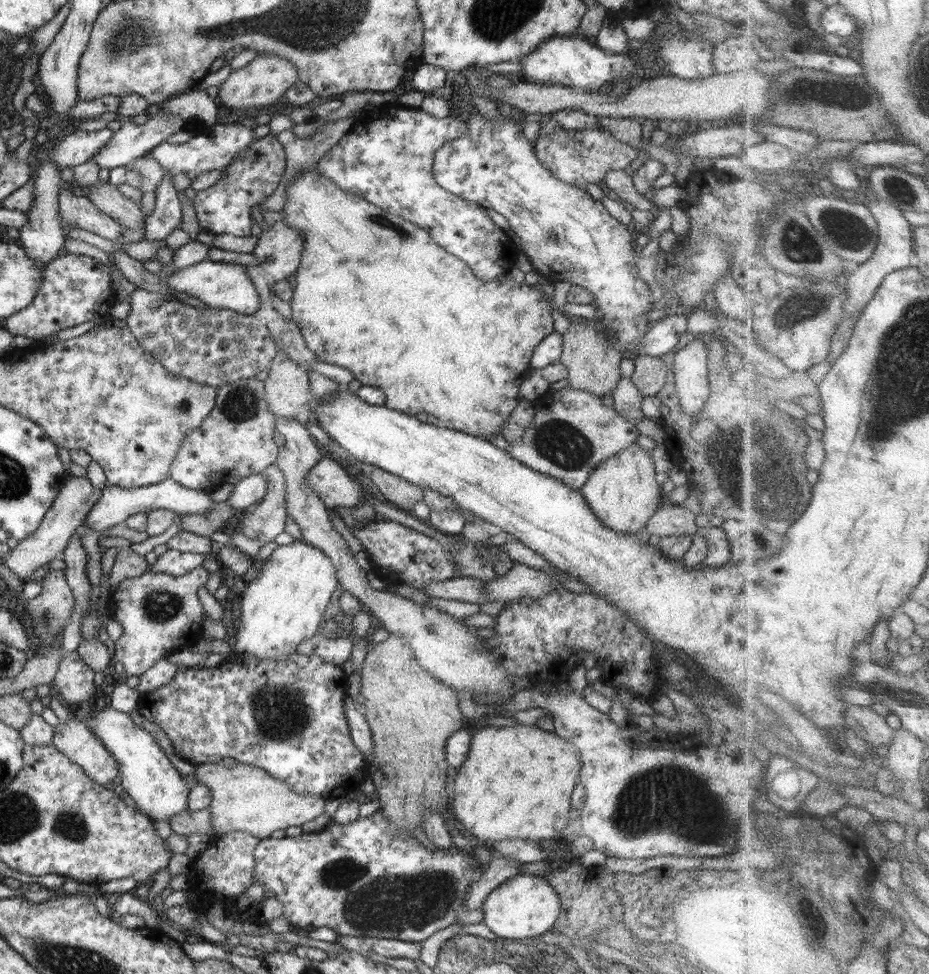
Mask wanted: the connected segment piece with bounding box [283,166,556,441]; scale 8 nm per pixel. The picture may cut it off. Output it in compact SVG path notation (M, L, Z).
M316 166L307 168L295 176L287 187L283 221L286 226L295 228L303 234L300 264L294 276L296 286L289 304L292 309L292 320L300 327L307 347L316 353L317 360L348 369L362 385L380 388L386 397L384 407L391 410L414 417L421 413L432 415L443 424L443 428L482 437L487 441L490 438L486 436L502 434L502 426L522 400L520 384L528 378L534 349L545 336L555 331L553 312L556 309L553 301L548 299L540 287L517 282L509 276L490 281L476 278L465 262L436 244L428 230L417 227L401 216L385 211L356 194L340 190L337 184L322 176Z

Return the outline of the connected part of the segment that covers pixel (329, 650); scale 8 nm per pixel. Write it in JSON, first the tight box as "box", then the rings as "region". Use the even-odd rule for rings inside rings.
{"box":[296,632,353,667],"region":[[[318,632],[312,638],[300,643],[296,653],[304,656],[317,654],[320,658],[342,667],[351,656],[352,645],[353,641],[350,639],[327,638]]]}

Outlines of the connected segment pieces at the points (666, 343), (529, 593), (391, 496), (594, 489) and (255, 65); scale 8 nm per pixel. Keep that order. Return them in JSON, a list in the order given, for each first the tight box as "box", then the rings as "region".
[{"box":[641,311,687,356],"region":[[[681,311],[673,316],[662,317],[652,323],[650,330],[643,336],[641,354],[664,356],[674,349],[685,333],[687,333],[686,313]]]},{"box":[485,563,562,603],"region":[[[514,563],[514,566],[505,575],[498,575],[495,579],[486,582],[485,594],[487,594],[487,600],[490,602],[508,603],[521,598],[538,598],[544,596],[560,585],[562,584],[560,584],[560,581],[558,581],[555,575],[540,572],[540,570],[530,568],[526,564]]]},{"box":[365,467,424,512],"region":[[[369,467],[365,473],[374,482],[378,492],[400,510],[409,512],[419,500],[424,498],[422,487],[410,484],[407,480],[392,475],[390,472],[377,467]]]},{"box":[579,442,664,534],"region":[[[634,442],[620,454],[602,462],[579,491],[601,523],[620,534],[638,534],[645,531],[648,519],[664,501],[656,474],[651,451]]]},{"box":[219,55,299,109],"region":[[[257,55],[248,66],[233,70],[219,87],[222,104],[230,109],[266,106],[278,102],[286,91],[299,80],[297,68],[282,56]]]}]

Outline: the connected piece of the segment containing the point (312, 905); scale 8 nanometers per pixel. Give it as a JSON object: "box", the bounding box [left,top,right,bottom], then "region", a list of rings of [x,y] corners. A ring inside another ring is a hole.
{"box":[253,810,484,943],"region":[[[378,810],[378,811],[376,811],[376,812],[375,812],[375,813],[374,813],[374,814],[373,814],[373,815],[370,815],[370,816],[369,816],[369,817],[358,817],[358,818],[357,818],[357,819],[356,819],[356,820],[354,820],[354,822],[351,822],[351,823],[348,823],[348,824],[342,824],[342,823],[339,823],[339,822],[336,822],[336,821],[334,821],[334,822],[331,822],[331,821],[330,821],[330,822],[329,822],[329,824],[328,824],[328,826],[327,826],[327,827],[326,827],[326,828],[325,828],[325,829],[324,829],[324,830],[323,830],[323,831],[315,831],[315,832],[305,832],[305,833],[301,833],[301,834],[300,834],[300,835],[297,835],[297,836],[291,836],[291,837],[287,837],[287,836],[286,836],[286,837],[283,837],[283,838],[278,838],[278,839],[276,839],[276,838],[272,838],[272,837],[270,837],[270,838],[267,838],[267,839],[262,839],[262,840],[260,840],[260,841],[259,841],[259,843],[258,843],[258,844],[257,844],[257,845],[256,845],[256,848],[255,848],[255,849],[254,849],[254,852],[253,852],[253,855],[254,855],[254,860],[255,860],[255,861],[256,861],[256,864],[255,864],[255,866],[256,866],[256,872],[255,872],[255,878],[256,878],[256,880],[254,880],[254,884],[255,884],[255,883],[256,883],[256,884],[260,884],[260,883],[262,883],[262,884],[263,884],[263,885],[264,885],[264,889],[265,889],[265,893],[266,893],[266,895],[267,895],[267,896],[272,896],[272,897],[273,897],[273,898],[275,898],[275,899],[276,899],[276,900],[278,900],[278,901],[280,901],[280,903],[282,903],[282,908],[283,908],[283,911],[284,911],[284,914],[282,914],[282,916],[281,916],[281,918],[286,918],[286,920],[288,920],[288,922],[290,922],[290,924],[291,924],[291,926],[292,926],[292,928],[294,928],[294,927],[296,927],[296,928],[298,928],[298,929],[299,929],[299,930],[300,930],[300,931],[308,931],[308,932],[310,932],[310,931],[314,931],[314,930],[315,930],[315,929],[316,929],[316,928],[322,928],[322,926],[328,926],[328,928],[332,928],[332,930],[333,930],[333,931],[334,931],[334,932],[335,932],[335,933],[336,933],[336,935],[339,935],[339,936],[358,936],[358,937],[364,937],[364,936],[368,936],[368,937],[374,937],[374,938],[390,938],[390,939],[393,939],[393,940],[402,940],[402,942],[406,942],[406,943],[414,943],[414,942],[418,942],[418,943],[420,943],[420,942],[422,942],[422,941],[424,941],[424,940],[428,940],[428,938],[430,938],[430,936],[432,936],[432,934],[436,934],[436,932],[439,932],[439,931],[440,931],[440,930],[442,930],[442,929],[443,929],[443,928],[446,928],[446,927],[447,927],[447,926],[448,926],[448,925],[452,925],[452,924],[455,924],[455,923],[457,923],[457,922],[458,922],[458,919],[459,919],[459,915],[461,915],[461,914],[462,914],[462,913],[463,913],[463,912],[464,912],[464,898],[466,898],[466,892],[468,892],[468,888],[470,888],[470,884],[474,884],[474,882],[476,882],[476,880],[478,880],[478,877],[479,877],[479,875],[480,875],[480,874],[482,874],[482,871],[483,871],[483,868],[484,868],[484,867],[482,867],[482,866],[481,866],[481,864],[480,864],[480,863],[479,863],[479,864],[477,864],[477,866],[476,866],[476,867],[474,867],[474,866],[473,866],[473,864],[472,864],[472,863],[471,863],[471,860],[472,860],[472,859],[476,859],[476,860],[477,860],[477,861],[478,861],[478,859],[477,859],[477,858],[472,858],[472,856],[474,856],[474,854],[469,854],[469,852],[462,852],[462,851],[461,851],[461,850],[460,850],[460,849],[459,849],[459,848],[458,848],[458,847],[457,847],[457,846],[455,846],[455,844],[453,844],[453,846],[451,846],[451,847],[450,847],[450,848],[437,848],[437,846],[435,846],[435,848],[432,848],[432,849],[430,849],[430,848],[427,848],[427,845],[424,845],[424,844],[423,844],[423,843],[422,843],[422,840],[421,840],[421,838],[418,838],[418,837],[414,837],[414,836],[409,836],[409,834],[399,834],[399,832],[396,832],[396,831],[395,831],[395,828],[391,828],[391,826],[390,826],[390,825],[389,825],[389,822],[387,822],[387,820],[386,820],[386,819],[385,819],[385,816],[384,816],[384,815],[383,815],[383,813],[382,813],[382,812],[381,812],[381,811],[380,811],[380,810]]]}

